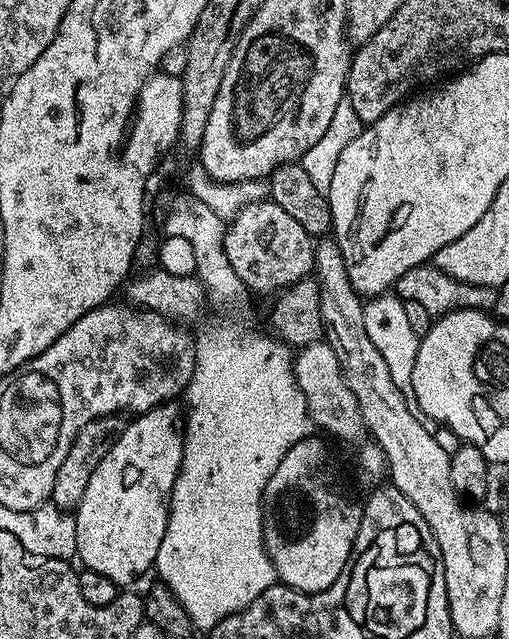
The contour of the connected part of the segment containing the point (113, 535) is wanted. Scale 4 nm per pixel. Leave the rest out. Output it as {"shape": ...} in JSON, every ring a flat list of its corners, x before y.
{"shape":[[174,402,161,404,147,412,137,413,122,429,112,450,100,458,100,466,92,470,84,498,80,498,72,512,76,526,76,556,82,559,83,569,96,570,96,574,112,578,112,582,119,586,130,586,133,580,140,579,146,571,154,568,156,554,160,554,160,542,164,542,172,486,182,465,183,431,183,409]]}

